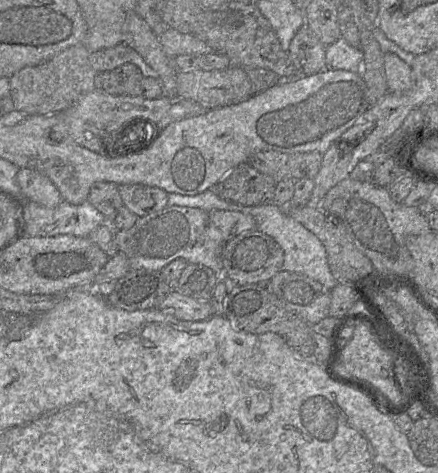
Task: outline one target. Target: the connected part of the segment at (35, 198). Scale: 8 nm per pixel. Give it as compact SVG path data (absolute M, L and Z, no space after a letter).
M20 168L16 179L22 193L30 201L48 208L56 207L62 201L52 181L34 169Z

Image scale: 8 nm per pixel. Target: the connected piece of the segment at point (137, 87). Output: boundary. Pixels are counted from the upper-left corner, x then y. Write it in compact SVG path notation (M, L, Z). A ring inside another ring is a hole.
M132 62L112 70L98 72L95 88L111 95L139 96L142 94L143 74Z

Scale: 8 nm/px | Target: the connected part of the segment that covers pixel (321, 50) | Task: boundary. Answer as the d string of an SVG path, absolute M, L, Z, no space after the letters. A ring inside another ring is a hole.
M304 23L290 42L288 54L301 75L312 75L327 68L326 48Z

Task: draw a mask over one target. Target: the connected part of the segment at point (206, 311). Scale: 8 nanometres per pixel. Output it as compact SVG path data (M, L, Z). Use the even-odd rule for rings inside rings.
M172 290L159 304L159 309L174 315L179 320L201 321L213 315L210 301L198 300Z

